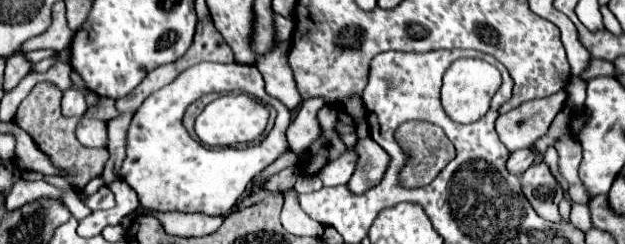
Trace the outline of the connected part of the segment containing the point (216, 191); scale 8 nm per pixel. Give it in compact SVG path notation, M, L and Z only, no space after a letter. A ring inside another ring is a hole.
M198 63L150 95L134 113L132 125L128 129L128 157L122 165L120 177L138 193L142 207L224 217L236 207L238 199L246 195L252 181L282 153L288 151L286 129L290 123L290 109L278 99L266 95L264 79L256 65ZM214 91L242 91L258 97L264 103L270 103L278 111L274 131L270 131L264 141L248 147L210 149L198 145L198 141L194 141L184 129L182 115L192 101Z

